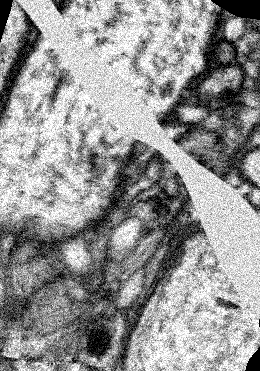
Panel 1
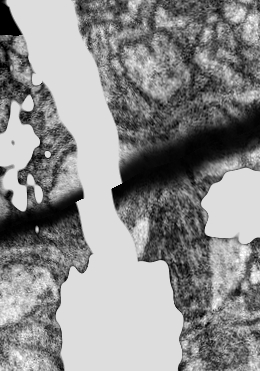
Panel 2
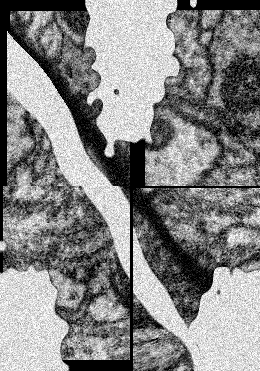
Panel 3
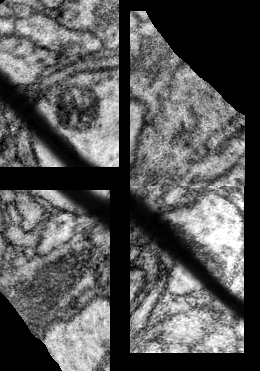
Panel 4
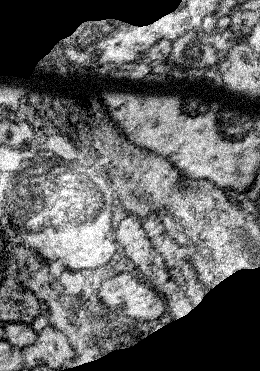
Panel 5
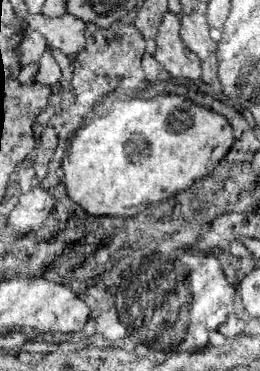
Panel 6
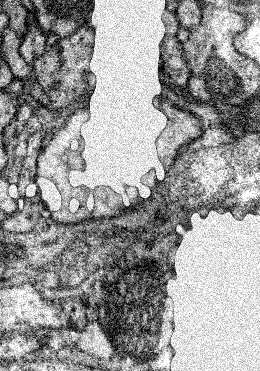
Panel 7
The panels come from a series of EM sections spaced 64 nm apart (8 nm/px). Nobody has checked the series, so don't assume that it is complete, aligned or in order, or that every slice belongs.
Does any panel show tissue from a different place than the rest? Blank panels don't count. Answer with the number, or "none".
1

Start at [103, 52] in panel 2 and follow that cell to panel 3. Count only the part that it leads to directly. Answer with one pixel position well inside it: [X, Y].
[80, 78]

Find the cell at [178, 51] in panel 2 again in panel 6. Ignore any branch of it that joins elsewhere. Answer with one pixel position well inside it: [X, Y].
[170, 51]

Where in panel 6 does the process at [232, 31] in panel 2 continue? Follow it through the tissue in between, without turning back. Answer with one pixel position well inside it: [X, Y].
[254, 73]

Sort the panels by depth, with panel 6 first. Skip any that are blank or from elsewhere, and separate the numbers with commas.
6, 3, 7, 4, 5, 2

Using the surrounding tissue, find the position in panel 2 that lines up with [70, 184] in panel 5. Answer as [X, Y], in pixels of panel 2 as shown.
[169, 238]

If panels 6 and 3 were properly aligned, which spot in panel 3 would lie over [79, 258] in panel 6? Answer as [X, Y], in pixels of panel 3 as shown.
[82, 236]

